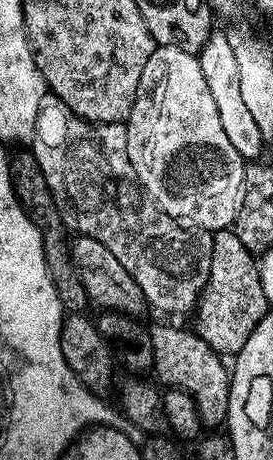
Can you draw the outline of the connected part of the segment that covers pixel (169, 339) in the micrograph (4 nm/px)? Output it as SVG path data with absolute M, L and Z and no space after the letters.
M157 326L149 330L149 339L153 345L152 373L162 382L162 387L182 390L191 396L191 400L197 406L197 415L201 418L202 427L226 425L229 416L229 379L231 370L224 366L222 355L214 352L202 338L192 329L184 330L181 326Z

